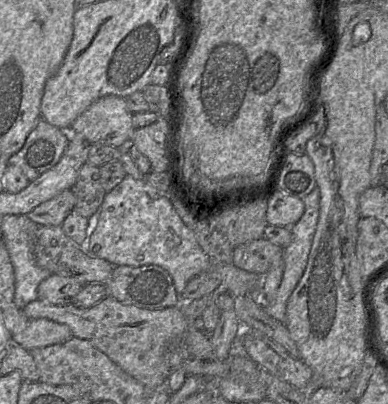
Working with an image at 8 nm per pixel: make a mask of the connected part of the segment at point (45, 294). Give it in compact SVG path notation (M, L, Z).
M51 273L38 286L38 299L54 305L71 304L84 284L71 276Z

